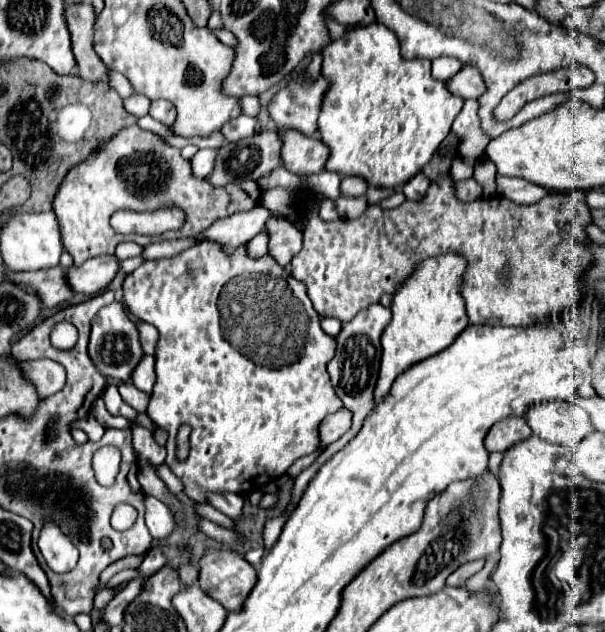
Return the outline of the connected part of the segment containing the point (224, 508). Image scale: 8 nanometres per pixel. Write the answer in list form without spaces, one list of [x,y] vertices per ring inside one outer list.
[[[216,494],[216,496],[208,496],[210,498],[210,504],[214,506],[214,508],[218,508],[220,512],[224,512],[224,514],[228,514],[234,522],[238,522],[240,520],[240,512],[242,512],[242,508],[244,508],[244,498],[242,496],[238,496],[238,494]]]

